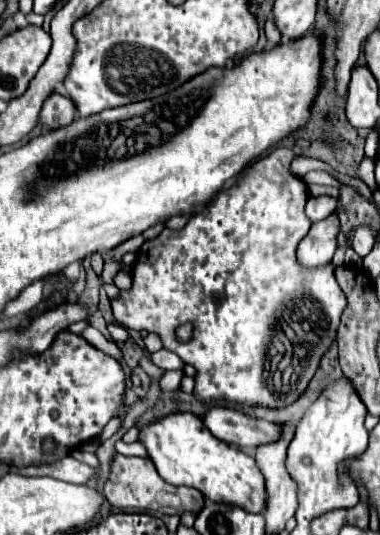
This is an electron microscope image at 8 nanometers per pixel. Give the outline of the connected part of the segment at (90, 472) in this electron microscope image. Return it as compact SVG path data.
M68 455L52 467L24 467L24 469L20 469L20 473L30 475L30 477L40 477L40 475L56 477L66 483L88 483L96 475L96 471L88 465L84 465L84 467L82 465L84 463L80 463L72 455Z

